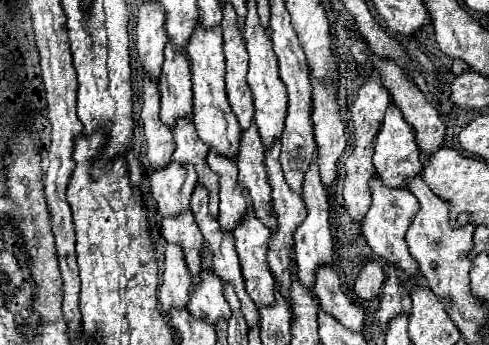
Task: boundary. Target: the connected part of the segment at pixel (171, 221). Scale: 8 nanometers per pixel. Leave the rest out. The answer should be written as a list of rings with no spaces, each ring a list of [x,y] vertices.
[[[191,210],[181,212],[181,216],[167,216],[161,224],[161,234],[167,242],[179,244],[185,252],[185,262],[189,266],[189,272],[193,276],[193,286],[199,282],[199,270],[201,270],[201,258],[199,248],[203,244],[203,236],[197,228],[195,216]]]

